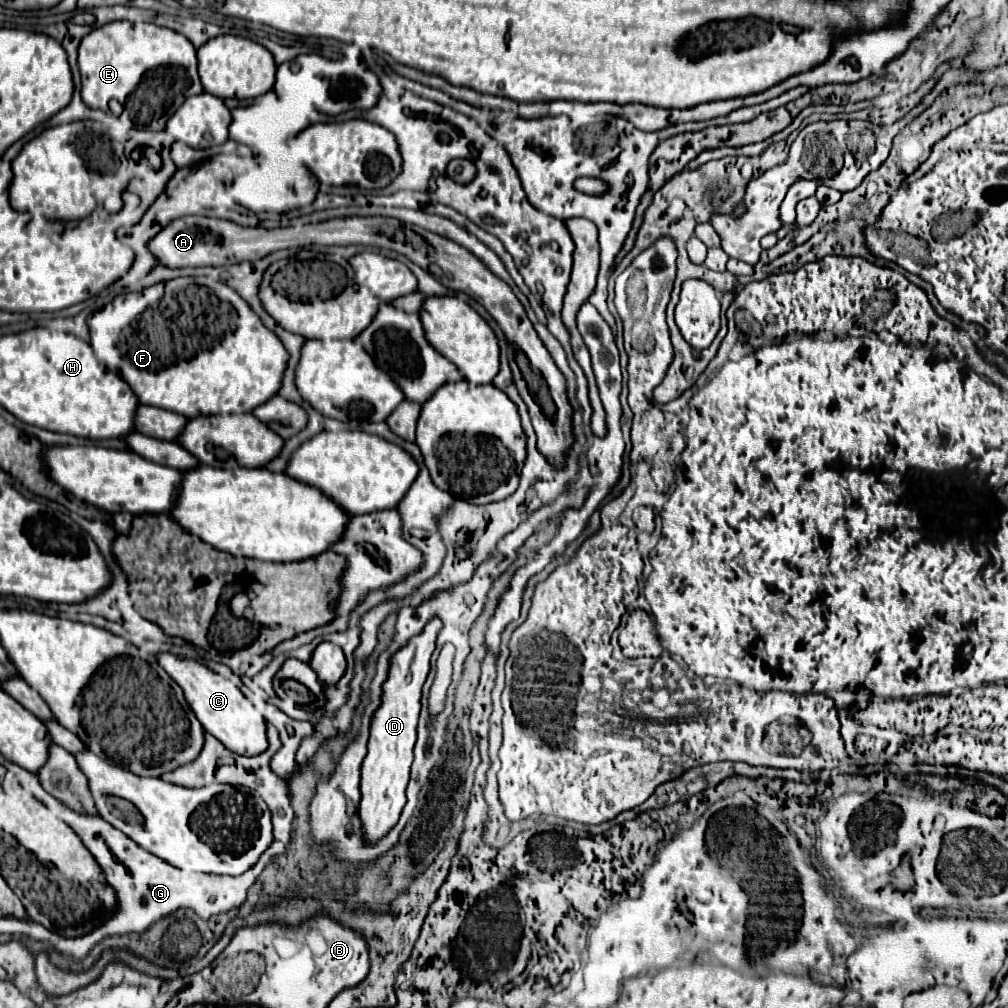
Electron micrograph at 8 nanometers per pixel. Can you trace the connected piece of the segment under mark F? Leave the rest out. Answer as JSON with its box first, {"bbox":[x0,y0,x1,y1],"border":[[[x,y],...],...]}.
{"bbox":[90,277,288,419],"border":[[[178,277],[138,293],[120,295],[104,309],[94,311],[90,335],[96,357],[110,371],[124,377],[142,405],[184,413],[188,419],[214,413],[254,411],[280,391],[284,365],[288,365],[288,353],[280,337],[270,333],[232,287],[210,277]]]}

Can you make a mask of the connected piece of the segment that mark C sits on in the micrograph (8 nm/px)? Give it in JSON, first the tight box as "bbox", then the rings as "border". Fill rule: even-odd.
{"bbox":[158,653,268,757],"border":[[[160,653],[158,663],[184,689],[186,701],[196,713],[198,721],[204,725],[204,729],[218,741],[222,741],[230,751],[246,757],[256,757],[256,753],[264,753],[264,749],[268,749],[264,717],[232,681],[220,677],[198,661],[176,657],[170,653]]]}

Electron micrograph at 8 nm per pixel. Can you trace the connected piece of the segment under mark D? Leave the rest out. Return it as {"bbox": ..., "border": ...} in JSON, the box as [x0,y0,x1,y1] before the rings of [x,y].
{"bbox":[360,619,442,845],"border":[[[432,619],[420,635],[410,639],[410,643],[392,657],[388,679],[384,683],[382,705],[376,711],[370,727],[368,755],[362,763],[360,819],[362,819],[362,839],[366,845],[368,845],[368,835],[372,841],[370,845],[376,845],[382,837],[386,837],[392,825],[396,825],[402,807],[406,805],[406,785],[410,779],[412,749],[416,743],[416,723],[420,713],[422,685],[430,669],[430,655],[434,651],[436,633],[440,629],[442,621]]]}

